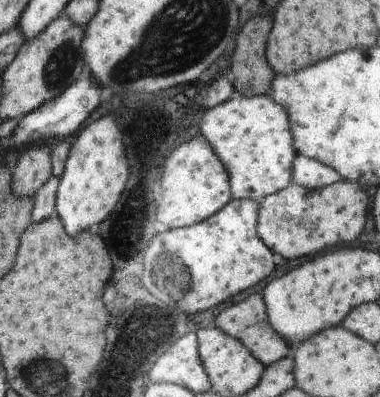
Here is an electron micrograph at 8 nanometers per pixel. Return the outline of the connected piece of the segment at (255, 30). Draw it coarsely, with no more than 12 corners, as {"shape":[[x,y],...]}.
{"shape":[[252,17],[231,57],[235,92],[266,96],[275,73],[265,54],[272,24]]}

